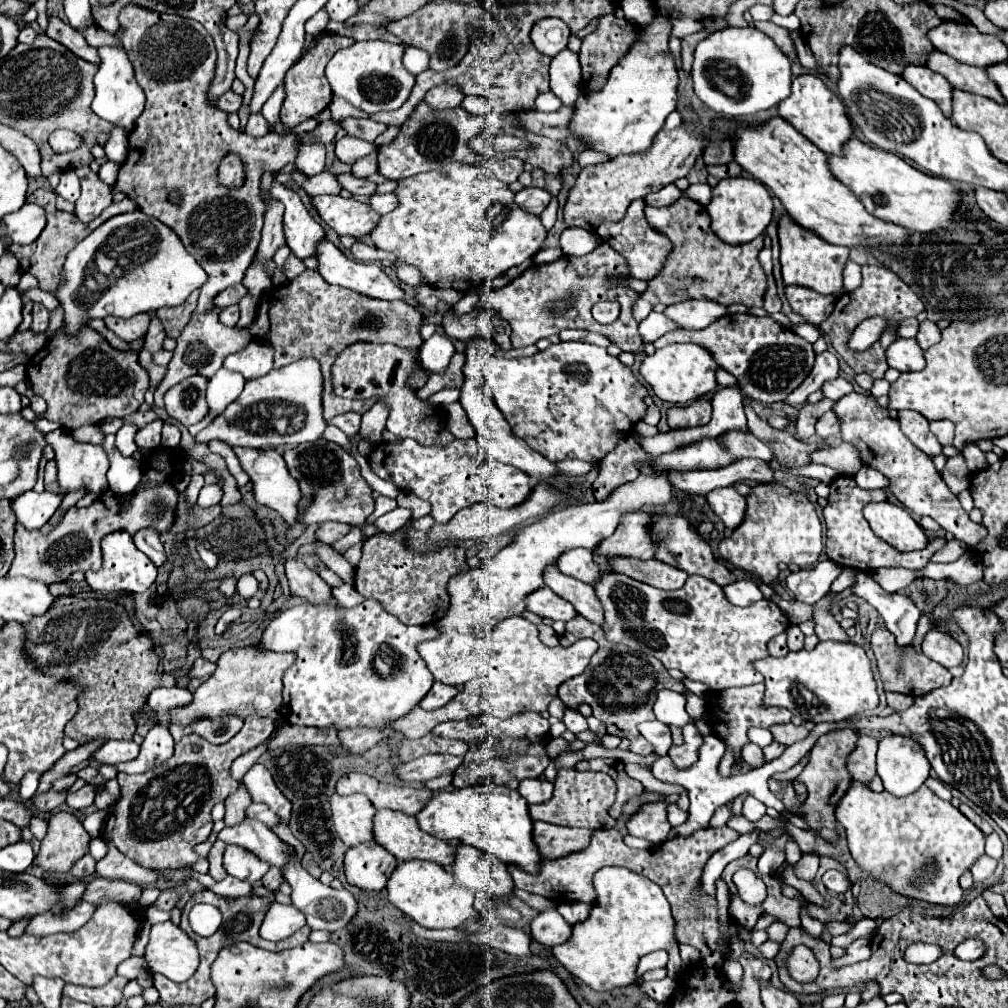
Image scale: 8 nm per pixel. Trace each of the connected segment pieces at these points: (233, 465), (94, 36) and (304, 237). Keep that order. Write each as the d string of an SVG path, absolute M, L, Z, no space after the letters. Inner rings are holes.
M213 440L213 442L209 442L207 446L209 446L209 450L211 450L211 452L215 452L215 454L223 456L223 460L227 462L227 468L229 468L229 472L233 474L233 478L237 480L239 488L241 488L241 486L245 486L245 484L249 482L249 476L247 476L247 474L243 472L243 468L239 466L239 462L237 462L237 456L233 454L231 446L227 446L225 442L219 442L219 440Z
M91 26L91 28L85 28L83 30L83 36L85 40L91 42L91 46L105 46L105 44L115 44L115 34L99 28L99 26Z
M275 182L271 184L267 192L267 200L281 202L285 206L283 212L283 230L287 238L287 246L293 250L297 258L307 258L315 256L315 244L325 238L323 228L313 220L313 216L307 212L299 196L285 188L283 184Z

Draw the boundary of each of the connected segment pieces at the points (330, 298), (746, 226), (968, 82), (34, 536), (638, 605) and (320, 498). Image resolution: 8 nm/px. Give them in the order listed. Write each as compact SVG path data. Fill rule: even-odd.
M305 270L295 280L287 282L283 288L265 292L259 304L257 318L249 326L251 334L259 340L269 342L274 348L273 368L278 369L301 358L317 358L325 378L323 390L323 412L325 418L335 418L345 412L365 414L375 402L373 400L347 400L335 396L331 388L331 366L349 342L393 342L405 348L419 348L421 336L421 312L403 300L377 300L361 296L355 290L327 284L317 270Z
M735 176L735 178L725 178L719 180L719 184L713 188L711 202L707 204L707 212L711 218L711 230L727 244L745 244L757 238L759 234L765 232L765 228L771 222L773 214L773 198L769 190L745 176Z
M931 50L927 54L927 68L931 68L933 72L943 74L951 82L953 88L969 90L973 94L993 98L995 102L1005 102L997 84L987 78L983 68L959 62L955 58L951 58L949 54L943 54L941 50Z
M163 486L161 490L135 490L133 506L121 510L119 498L113 492L105 492L99 500L95 500L89 508L69 508L57 528L53 528L47 536L37 532L27 532L21 524L15 528L15 560L7 572L7 576L25 576L31 580L39 580L45 584L65 582L77 570L97 572L101 568L101 548L99 542L103 536L115 530L129 530L135 534L143 526L153 526L159 532L165 532L173 524L175 504L179 492Z
M603 572L599 580L593 584L593 590L603 604L603 612L605 612L603 632L609 642L625 644L635 652L651 654L657 660L661 660L665 668L677 668L689 680L699 680L707 684L711 690L763 682L763 676L751 666L751 662L769 656L767 642L789 628L787 616L781 612L781 608L775 602L759 600L745 608L733 606L723 594L723 590L715 582L703 576L689 576L683 588L667 592L667 590L647 586L619 572Z
M319 438L315 442L299 444L295 448L285 450L283 458L285 458L289 474L299 482L299 490L305 500L305 508L299 510L301 522L323 524L323 522L335 520L335 522L345 522L345 524L353 524L353 526L365 524L365 518L375 508L375 500L371 494L373 490L361 476L359 464L355 462L355 458L349 452L345 452L335 442ZM319 450L335 450L335 452L319 466ZM321 480L323 480L323 484L321 484Z

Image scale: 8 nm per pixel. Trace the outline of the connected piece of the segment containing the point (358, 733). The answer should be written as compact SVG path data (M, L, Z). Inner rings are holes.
M341 730L339 742L349 756L361 756L369 752L369 748L373 748L387 734L391 734L391 730Z

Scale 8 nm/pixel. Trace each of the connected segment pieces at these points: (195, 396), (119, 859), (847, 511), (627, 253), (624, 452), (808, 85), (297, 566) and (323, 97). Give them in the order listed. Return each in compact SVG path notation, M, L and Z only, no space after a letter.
M189 376L167 390L165 394L165 410L171 418L181 422L183 426L197 424L207 416L207 402L205 402L205 390L207 390L209 378L205 376Z
M107 840L107 844L109 844L107 856L103 860L99 860L95 866L97 876L127 880L127 882L133 882L137 886L147 886L147 884L155 884L159 880L165 880L165 876L161 872L137 866L133 860L125 858L109 840Z
M837 476L831 482L831 494L829 494L829 504L823 508L823 516L825 516L825 524L827 524L827 556L847 568L855 568L861 572L869 572L875 568L889 568L889 566L899 566L899 568L907 568L907 570L923 570L933 554L937 554L941 548L947 546L945 538L931 538L927 542L927 546L923 550L913 550L906 554L902 554L887 544L885 540L881 540L879 536L873 534L873 530L869 528L869 524L863 518L863 506L866 503L874 501L880 502L886 500L887 496L884 490L861 490L853 476Z
M635 200L629 206L627 216L621 222L613 224L613 240L609 242L625 258L657 258L657 272L659 272L667 252L671 250L671 244L665 236L657 234L645 222L643 208L645 202Z
M629 436L613 454L607 454L601 464L597 464L597 480L593 482L593 496L595 500L605 500L617 484L627 480L635 480L639 476L637 460L643 462L649 454Z
M801 74L801 76L793 78L791 96L785 98L783 102L779 102L777 110L779 110L781 118L785 118L795 130L799 130L805 138L809 138L825 154L839 154L841 144L851 138L853 126L851 126L849 118L845 116L843 102L835 94L831 94L831 90L825 86L825 82L815 74Z
M287 560L285 572L289 580L289 590L293 596L301 596L309 604L325 604L325 602L335 604L331 586L317 572L309 570L305 564Z
M325 32L325 34L319 36L317 44L295 66L289 68L289 72L285 76L285 100L283 100L283 106L281 106L281 124L285 128L293 128L293 126L317 116L321 110L325 110L331 104L333 94L331 94L331 86L325 78L325 66L337 50L347 48L351 44L355 44L353 38Z

